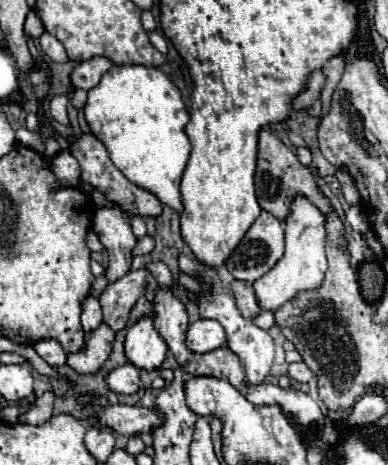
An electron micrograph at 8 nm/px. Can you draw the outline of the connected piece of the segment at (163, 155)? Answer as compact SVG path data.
M112 65L112 69L100 79L100 83L88 91L88 101L84 105L84 115L88 127L96 139L104 143L112 163L138 187L154 193L164 205L182 213L182 197L180 197L180 179L184 167L188 163L192 145L184 133L188 123L188 111L180 97L180 91L174 83L158 69L144 65Z

